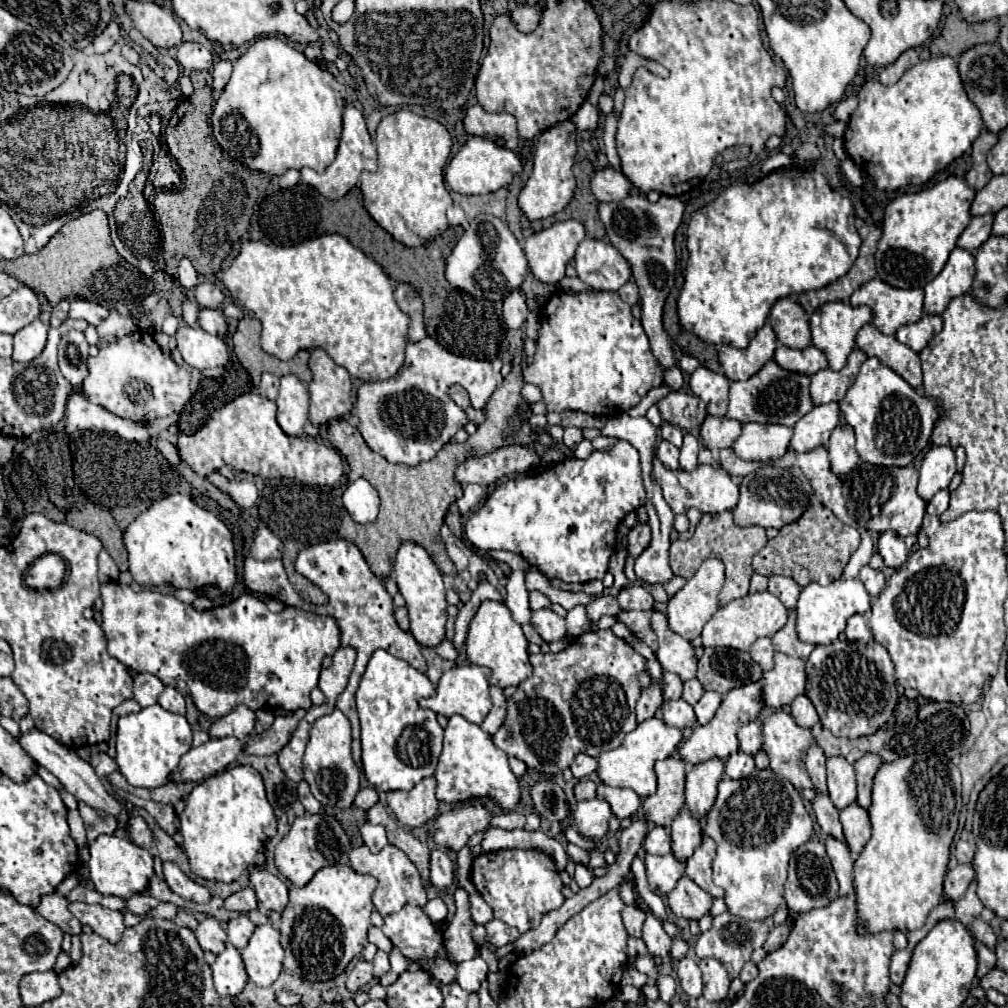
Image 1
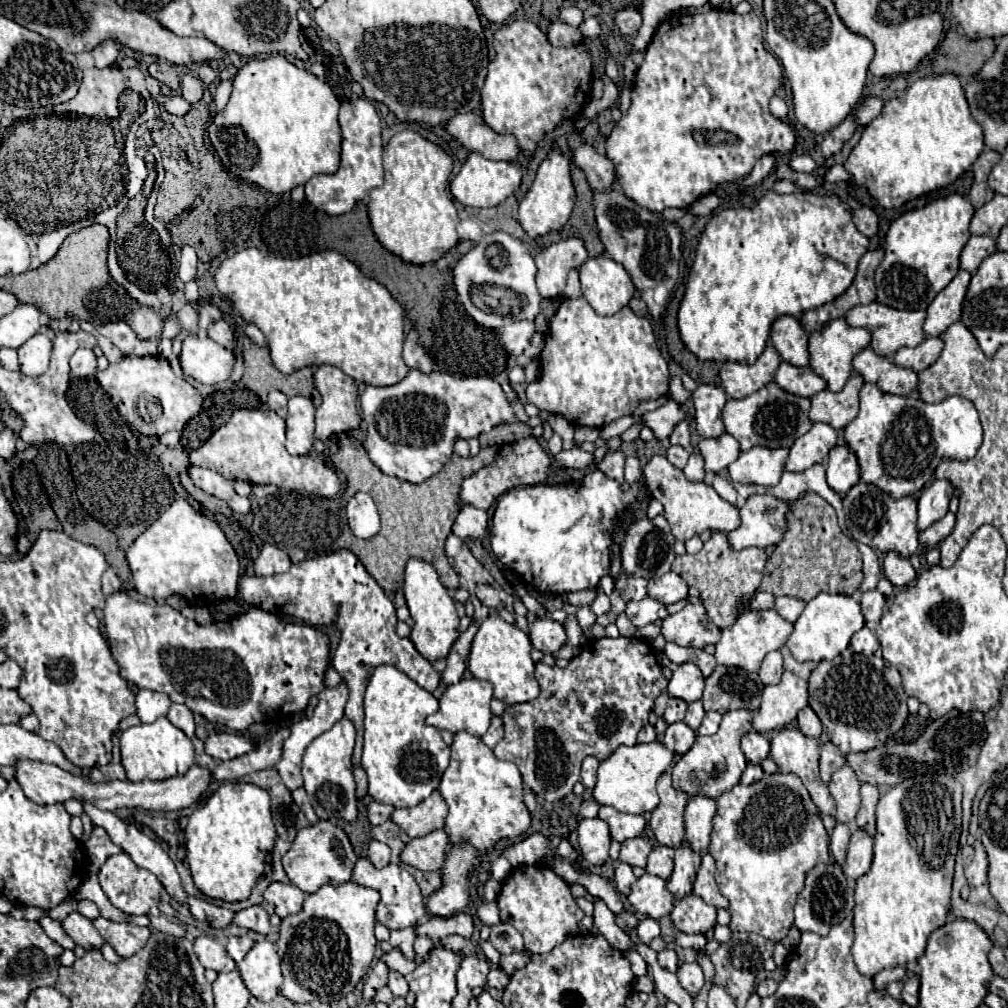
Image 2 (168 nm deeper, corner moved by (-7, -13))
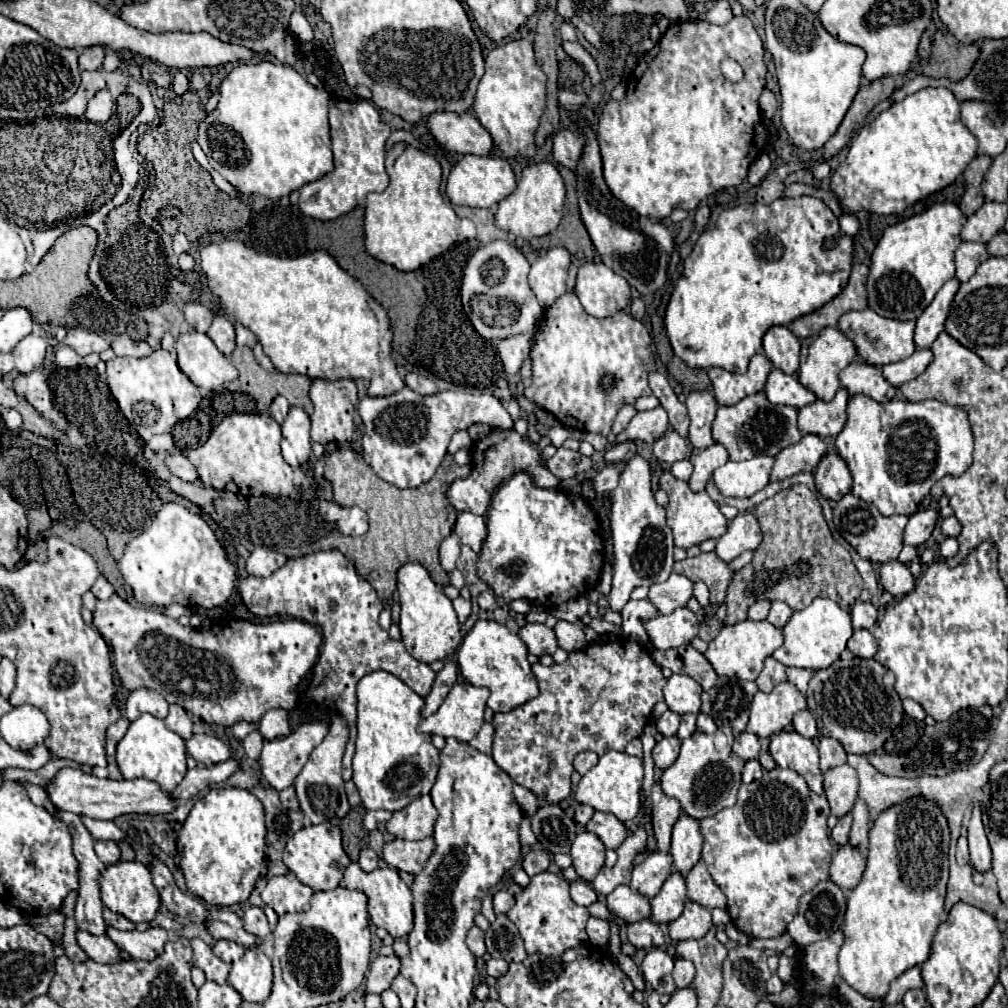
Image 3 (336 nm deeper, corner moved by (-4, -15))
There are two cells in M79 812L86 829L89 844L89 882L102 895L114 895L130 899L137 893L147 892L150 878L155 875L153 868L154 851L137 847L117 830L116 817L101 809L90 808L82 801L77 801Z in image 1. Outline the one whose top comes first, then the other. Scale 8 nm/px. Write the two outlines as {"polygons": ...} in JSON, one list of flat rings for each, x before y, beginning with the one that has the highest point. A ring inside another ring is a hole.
{"polygons":[[[77,801,77,811,79,812,84,827,86,829,86,835,88,844,94,842,99,835,112,835,117,832,117,822,114,815,103,812,101,809,90,808,90,805,86,805,82,801]],[[123,832,112,835,99,835,89,844,89,882,102,895,114,895,122,899,130,899,137,893,147,892,150,878,155,875,153,868,154,851,137,847,128,840]]]}

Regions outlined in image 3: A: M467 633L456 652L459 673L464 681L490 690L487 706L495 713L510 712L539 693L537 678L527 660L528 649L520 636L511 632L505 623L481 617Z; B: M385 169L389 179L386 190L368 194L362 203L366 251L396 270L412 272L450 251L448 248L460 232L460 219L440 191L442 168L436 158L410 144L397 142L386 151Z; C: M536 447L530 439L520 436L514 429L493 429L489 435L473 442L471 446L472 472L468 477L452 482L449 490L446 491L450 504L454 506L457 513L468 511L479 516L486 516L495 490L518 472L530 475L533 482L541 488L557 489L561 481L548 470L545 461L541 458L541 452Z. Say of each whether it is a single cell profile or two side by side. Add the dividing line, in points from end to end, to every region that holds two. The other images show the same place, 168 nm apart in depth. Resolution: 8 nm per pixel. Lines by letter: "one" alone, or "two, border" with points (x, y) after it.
A: one
B: one
C: one

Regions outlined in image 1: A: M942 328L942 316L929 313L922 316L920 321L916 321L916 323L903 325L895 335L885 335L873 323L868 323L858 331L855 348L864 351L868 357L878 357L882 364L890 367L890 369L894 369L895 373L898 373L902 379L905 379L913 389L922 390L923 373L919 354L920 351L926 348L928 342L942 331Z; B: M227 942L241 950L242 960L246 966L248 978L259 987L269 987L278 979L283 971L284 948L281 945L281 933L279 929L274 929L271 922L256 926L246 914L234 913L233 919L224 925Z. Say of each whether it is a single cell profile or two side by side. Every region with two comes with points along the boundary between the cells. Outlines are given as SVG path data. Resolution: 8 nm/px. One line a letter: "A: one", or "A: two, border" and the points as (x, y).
A: two, border (895, 335), (903, 344), (909, 346), (918, 354)
B: two, border (256, 926), (247, 943), (240, 949)

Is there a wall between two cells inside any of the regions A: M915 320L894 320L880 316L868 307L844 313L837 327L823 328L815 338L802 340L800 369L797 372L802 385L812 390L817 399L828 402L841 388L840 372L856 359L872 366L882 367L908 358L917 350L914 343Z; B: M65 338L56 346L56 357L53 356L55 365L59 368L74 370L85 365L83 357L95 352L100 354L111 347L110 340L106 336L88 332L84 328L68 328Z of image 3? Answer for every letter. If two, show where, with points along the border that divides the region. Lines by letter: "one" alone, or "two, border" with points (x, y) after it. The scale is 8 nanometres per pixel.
A: two, border (836, 327), (853, 343), (858, 357)
B: two, border (58, 345), (68, 345), (83, 356)

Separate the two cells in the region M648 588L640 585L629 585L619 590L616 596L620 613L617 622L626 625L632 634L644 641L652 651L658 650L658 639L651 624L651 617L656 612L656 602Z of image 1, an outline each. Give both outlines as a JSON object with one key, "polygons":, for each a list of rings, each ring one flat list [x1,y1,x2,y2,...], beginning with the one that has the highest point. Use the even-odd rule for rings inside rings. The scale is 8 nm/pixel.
{"polygons":[[[629,585,619,590,616,598,621,610,649,611,649,609,655,609,657,604,648,590,640,585]],[[649,609,649,611,623,611,621,610,616,617,617,622,626,625,632,634,644,641,652,651,658,650,658,639,654,633,651,624,652,614,656,609]]]}

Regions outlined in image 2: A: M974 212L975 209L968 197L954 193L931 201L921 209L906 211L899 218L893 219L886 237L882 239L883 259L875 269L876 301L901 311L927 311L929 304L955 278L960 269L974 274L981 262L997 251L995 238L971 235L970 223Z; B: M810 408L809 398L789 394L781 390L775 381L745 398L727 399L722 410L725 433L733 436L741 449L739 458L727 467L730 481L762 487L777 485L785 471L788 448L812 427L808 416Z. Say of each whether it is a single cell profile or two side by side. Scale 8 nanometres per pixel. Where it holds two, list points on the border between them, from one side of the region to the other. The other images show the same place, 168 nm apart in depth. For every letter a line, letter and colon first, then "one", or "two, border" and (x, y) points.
A: two, border (971, 235), (960, 252), (960, 268)
B: two, border (787, 449), (785, 447), (771, 448), (764, 445), (755, 445), (741, 453)

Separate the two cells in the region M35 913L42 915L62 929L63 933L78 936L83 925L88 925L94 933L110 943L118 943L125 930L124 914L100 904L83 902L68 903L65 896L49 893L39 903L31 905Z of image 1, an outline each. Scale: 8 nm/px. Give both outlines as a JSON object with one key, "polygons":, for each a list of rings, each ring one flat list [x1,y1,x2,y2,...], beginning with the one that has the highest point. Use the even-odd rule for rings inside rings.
{"polygons":[[[55,892,43,896,39,903,31,905,31,909,35,913,42,915,47,921,58,925,63,933,70,936,78,936,83,933,83,925,74,917,73,913,70,913,68,904,65,896,58,895]],[[73,902,68,904,70,913,80,921,81,925,88,925,94,933,100,935,110,943,118,943,125,930,124,914,113,911,100,904]]]}

